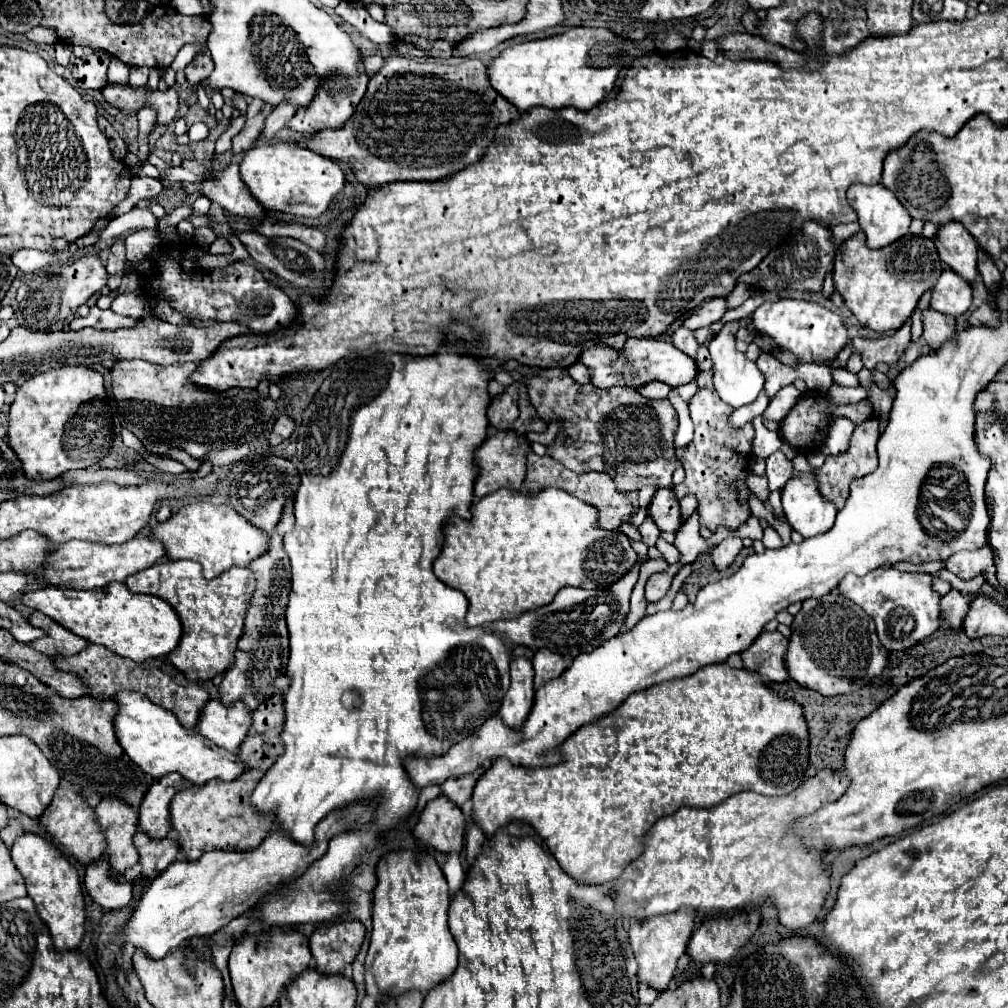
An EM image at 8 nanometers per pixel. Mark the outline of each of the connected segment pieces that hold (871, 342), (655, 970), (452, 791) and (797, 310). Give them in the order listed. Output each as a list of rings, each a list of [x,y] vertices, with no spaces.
[[[908,319],[892,337],[884,339],[854,339],[852,345],[862,353],[862,361],[866,369],[874,369],[878,363],[888,363],[894,365],[904,349],[910,345],[912,335],[910,335],[912,321]]]
[[[678,911],[668,915],[656,915],[652,919],[644,919],[644,923],[630,923],[630,945],[634,949],[638,961],[638,981],[648,983],[656,989],[666,989],[670,979],[674,977],[676,963],[688,947],[688,939],[694,931],[692,911]]]
[[[484,767],[480,771],[474,771],[472,775],[460,775],[460,779],[448,779],[442,785],[442,795],[446,795],[450,801],[454,801],[456,805],[466,803],[472,797],[474,785],[478,781],[478,777],[484,773]]]
[[[780,299],[778,303],[762,303],[754,313],[754,325],[760,333],[770,335],[780,349],[790,349],[798,355],[800,363],[826,363],[832,361],[848,341],[848,331],[838,313],[816,303],[798,299]]]

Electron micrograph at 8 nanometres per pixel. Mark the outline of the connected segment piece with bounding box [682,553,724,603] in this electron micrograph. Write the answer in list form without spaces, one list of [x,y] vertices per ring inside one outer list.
[[[700,553],[698,559],[692,563],[692,573],[684,581],[682,591],[688,595],[688,601],[692,603],[692,599],[696,599],[696,593],[704,585],[708,585],[710,581],[718,581],[722,577],[724,577],[724,573],[722,571],[716,571],[716,567],[712,567],[710,553]]]

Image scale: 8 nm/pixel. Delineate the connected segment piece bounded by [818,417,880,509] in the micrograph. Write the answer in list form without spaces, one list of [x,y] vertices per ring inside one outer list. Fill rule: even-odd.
[[[876,417],[856,425],[848,453],[844,453],[844,455],[828,455],[824,465],[818,469],[820,491],[828,501],[832,501],[836,505],[836,509],[844,507],[844,503],[848,499],[850,481],[856,479],[856,477],[864,477],[864,475],[872,473],[878,467],[878,457],[876,457],[876,441],[878,441],[878,437],[880,437],[880,427],[878,427],[878,419]]]

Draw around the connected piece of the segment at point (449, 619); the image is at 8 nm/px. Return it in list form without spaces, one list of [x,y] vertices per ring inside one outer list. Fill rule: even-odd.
[[[452,343],[440,347],[436,355],[428,355],[428,357],[402,355],[402,353],[366,353],[356,357],[354,361],[338,363],[332,371],[328,371],[312,403],[302,413],[302,425],[298,427],[298,453],[296,453],[298,473],[300,473],[300,487],[294,495],[296,523],[294,523],[294,529],[284,535],[284,547],[292,565],[292,589],[290,589],[288,607],[286,607],[286,623],[290,631],[288,673],[292,673],[292,683],[288,693],[284,695],[286,723],[280,735],[284,743],[284,753],[276,759],[276,763],[268,769],[264,779],[258,783],[252,795],[252,803],[264,813],[274,813],[278,821],[278,829],[304,845],[312,845],[314,827],[320,823],[320,819],[324,819],[334,809],[340,809],[360,799],[378,799],[378,809],[376,809],[374,823],[370,827],[358,833],[336,835],[330,841],[326,855],[316,863],[312,863],[312,867],[308,867],[308,871],[300,879],[286,885],[278,893],[268,895],[256,907],[256,915],[258,915],[256,919],[262,927],[272,927],[272,925],[292,927],[298,923],[322,923],[338,917],[346,907],[344,903],[340,903],[340,891],[330,889],[326,883],[340,887],[346,881],[344,869],[360,861],[368,845],[376,841],[378,833],[404,821],[416,807],[420,791],[410,783],[402,761],[412,753],[418,757],[444,755],[454,743],[474,733],[488,717],[498,713],[502,697],[510,687],[508,665],[512,659],[512,651],[506,647],[506,643],[498,635],[486,633],[482,627],[480,629],[466,627],[464,617],[468,609],[468,599],[462,595],[462,591],[444,585],[432,571],[432,563],[440,555],[440,549],[444,543],[444,533],[442,533],[444,521],[452,515],[460,515],[465,520],[472,518],[470,513],[470,505],[474,499],[472,479],[476,479],[476,463],[472,463],[472,455],[476,455],[476,447],[484,443],[486,431],[488,431],[486,409],[488,409],[488,403],[492,401],[488,393],[490,379],[492,377],[486,371],[486,367],[478,359],[474,359],[472,353],[460,351]]]

